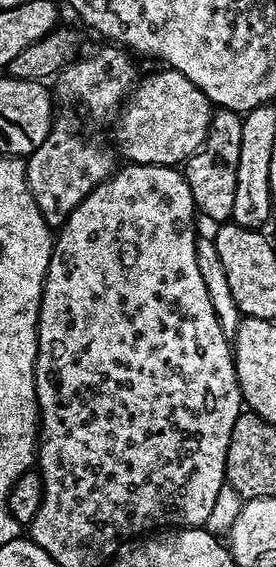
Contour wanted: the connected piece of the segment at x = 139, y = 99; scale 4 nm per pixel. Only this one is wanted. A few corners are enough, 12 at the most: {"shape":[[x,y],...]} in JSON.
{"shape":[[180,71],[134,84],[114,124],[128,164],[186,164],[210,99]]}

